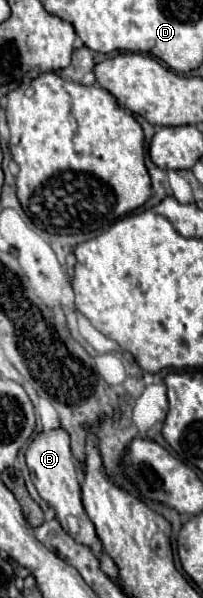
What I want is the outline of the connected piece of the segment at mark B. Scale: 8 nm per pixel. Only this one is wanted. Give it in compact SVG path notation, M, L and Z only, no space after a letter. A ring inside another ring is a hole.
M55 429L51 433L39 433L33 443L29 445L27 453L27 465L31 471L31 479L35 489L39 491L41 499L47 501L55 513L57 513L57 521L61 523L61 527L81 545L91 547L97 555L103 551L103 545L95 533L93 523L89 521L89 517L85 515L83 503L81 503L81 485L75 473L75 465L71 461L71 449L69 449L69 435L65 429ZM71 523L77 523L79 529L73 529Z

